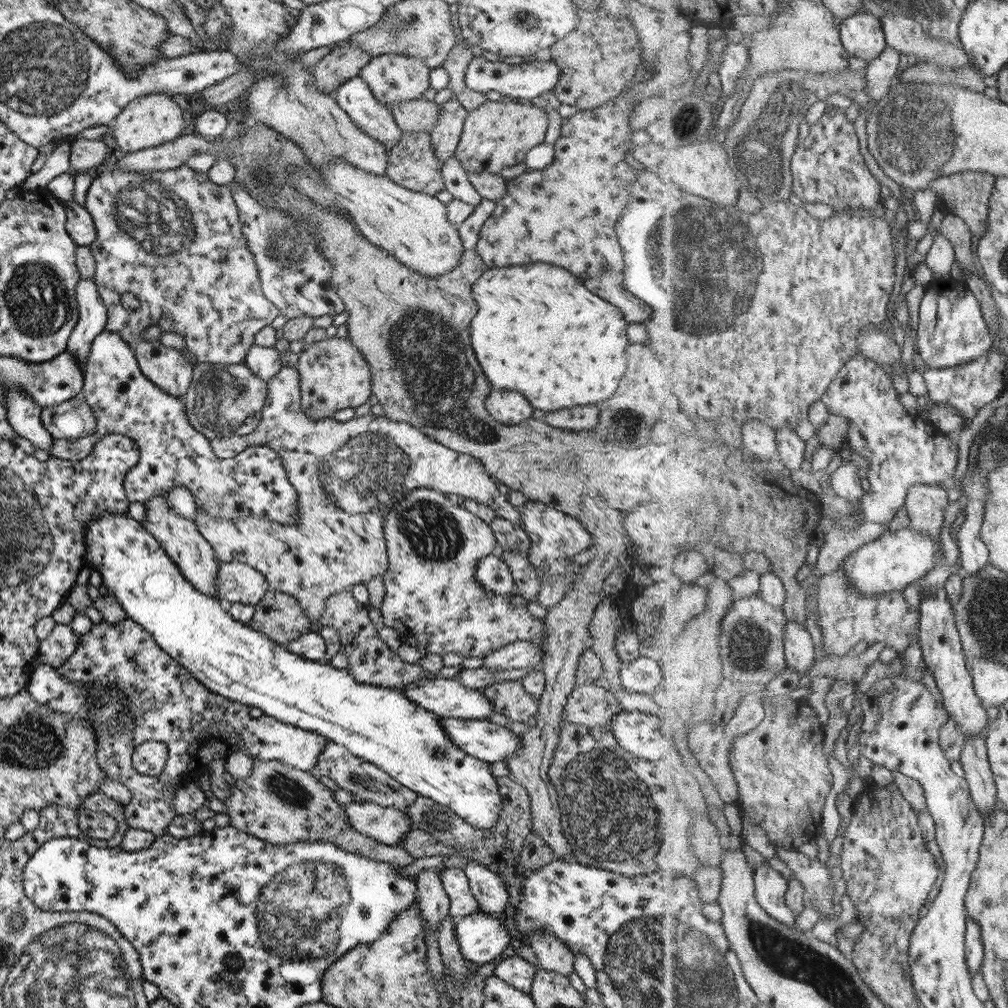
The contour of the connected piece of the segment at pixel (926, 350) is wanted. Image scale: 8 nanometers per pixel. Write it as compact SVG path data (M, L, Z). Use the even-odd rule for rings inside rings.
M935 279L928 284L920 303L918 322L916 346L929 369L951 368L973 362L996 344L984 317L982 302L965 280Z

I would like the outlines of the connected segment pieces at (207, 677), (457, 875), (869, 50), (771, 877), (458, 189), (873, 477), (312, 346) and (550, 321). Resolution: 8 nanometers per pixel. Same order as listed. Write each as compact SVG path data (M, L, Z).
M107 511L106 513L99 514L96 519L91 519L89 522L86 522L84 538L84 565L89 567L91 571L97 571L101 574L101 583L104 584L108 593L115 597L119 606L125 611L126 618L131 619L135 624L138 624L143 630L151 634L153 642L155 642L163 652L167 653L175 660L175 662L178 662L209 692L217 694L217 696L221 696L231 702L238 702L248 707L255 706L261 710L263 715L275 718L275 720L283 722L283 724L287 723L291 726L314 732L319 736L324 736L326 740L344 746L352 755L378 766L383 772L386 772L391 778L399 782L400 785L413 790L413 792L416 792L419 796L430 798L432 801L451 809L455 814L459 815L459 818L462 818L473 828L482 830L492 830L492 828L494 828L498 821L498 814L502 808L498 786L489 770L489 763L461 752L461 750L448 739L446 732L444 732L442 726L439 724L439 717L425 711L425 708L413 704L408 698L403 696L401 690L357 682L346 669L337 669L331 667L331 665L327 663L321 663L320 661L313 662L301 658L299 655L288 651L285 646L273 642L262 632L253 630L246 623L232 619L231 615L219 606L217 599L208 597L206 594L201 594L201 592L195 590L194 586L191 586L190 582L187 582L187 580L183 578L183 575L175 568L175 564L173 564L173 562L169 560L169 557L167 557L167 554L165 554L163 547L141 526L140 521L132 519L128 514L120 515L115 511Z
M456 867L439 868L440 881L449 902L448 914L454 923L477 911L477 902L471 894L468 878Z
M865 10L839 22L839 28L846 49L866 62L879 58L888 47L882 20Z
M761 864L754 871L754 879L758 904L769 916L795 929L795 917L798 915L787 905L786 892L789 882L783 878L783 874L768 864Z
M452 154L440 168L444 192L453 199L462 200L476 207L481 202L481 197L469 182L466 172L460 168L460 164Z
M859 354L846 362L846 365L830 383L827 392L820 398L827 406L829 413L844 416L849 421L849 434L847 434L849 438L846 443L857 455L865 457L870 464L868 469L869 493L865 493L859 503L851 504L837 494L834 494L833 497L826 495L820 497L819 507L827 521L833 517L855 517L861 524L867 521L888 524L895 518L897 510L900 510L901 506L906 506L907 496L916 485L937 485L940 482L949 485L955 476L955 468L959 462L957 437L945 434L930 422L924 422L921 418L911 415L900 401L901 396L895 392L891 377L892 374L886 366Z
M334 336L319 342L304 343L297 357L296 369L299 373L301 412L315 420L332 416L341 408L355 409L367 402L372 394L367 361L347 338L340 339Z
M527 264L527 266L509 266L509 268L485 268L481 276L471 285L471 294L477 305L477 314L473 316L469 323L469 342L475 354L475 360L479 362L483 374L492 390L515 390L519 394L523 394L528 400L528 403L533 408L538 408L543 412L556 411L559 408L567 408L567 406L585 406L585 404L595 404L599 400L609 398L621 376L625 370L625 322L619 314L619 310L615 310L615 306L607 304L605 300L597 298L595 294L587 292L583 286L579 286L579 282L575 278L571 278L571 274L567 274L567 270L557 268L557 266L547 266L547 264Z

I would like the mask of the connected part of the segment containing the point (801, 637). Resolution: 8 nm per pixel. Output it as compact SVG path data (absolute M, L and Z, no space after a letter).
M798 622L786 625L786 663L790 669L806 674L815 661L815 642Z

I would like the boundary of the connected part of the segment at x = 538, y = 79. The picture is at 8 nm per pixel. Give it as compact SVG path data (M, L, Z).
M473 57L465 67L463 82L467 89L482 95L490 91L497 92L509 100L529 101L537 96L544 96L555 86L559 69L552 61L531 61L520 65L510 65L501 61L491 62L484 57Z

